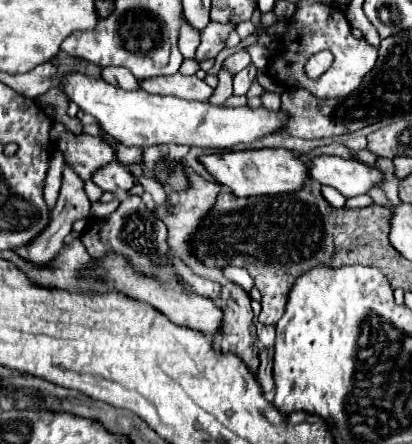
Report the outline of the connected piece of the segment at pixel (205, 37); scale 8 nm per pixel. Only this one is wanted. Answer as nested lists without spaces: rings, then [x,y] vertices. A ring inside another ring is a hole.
[[[210,22],[202,30],[202,42],[200,42],[198,50],[196,50],[196,60],[216,58],[216,54],[224,48],[224,42],[226,42],[226,38],[230,36],[232,30],[236,30],[236,26],[232,26],[232,22],[226,22],[226,24]]]

